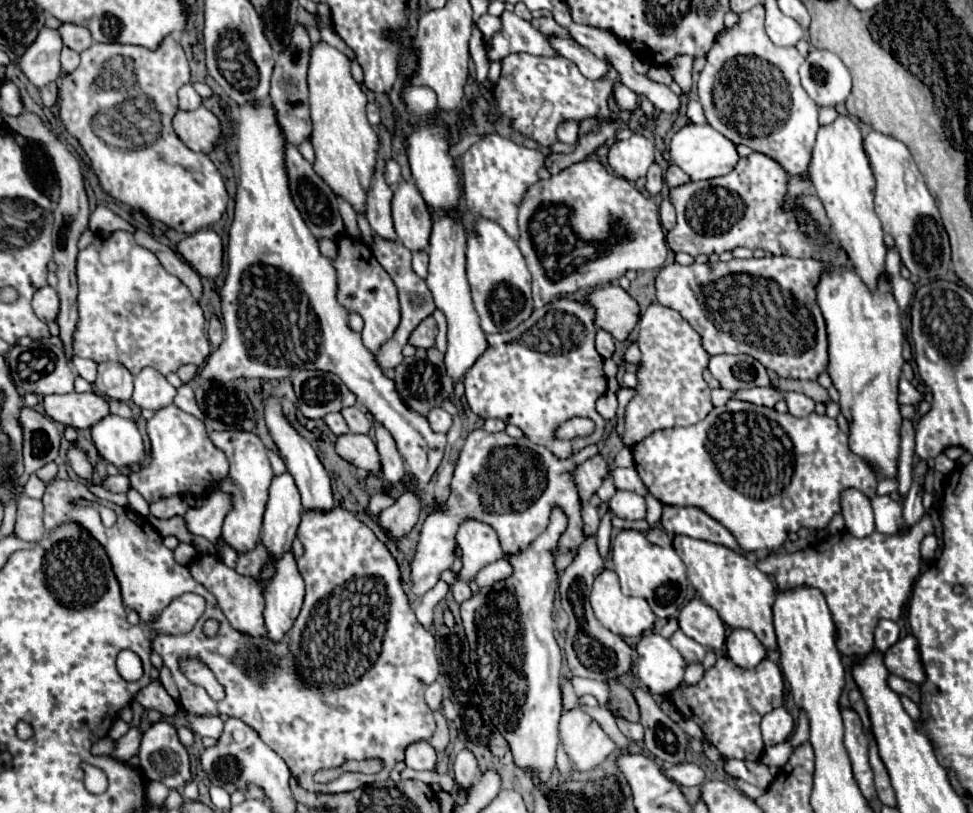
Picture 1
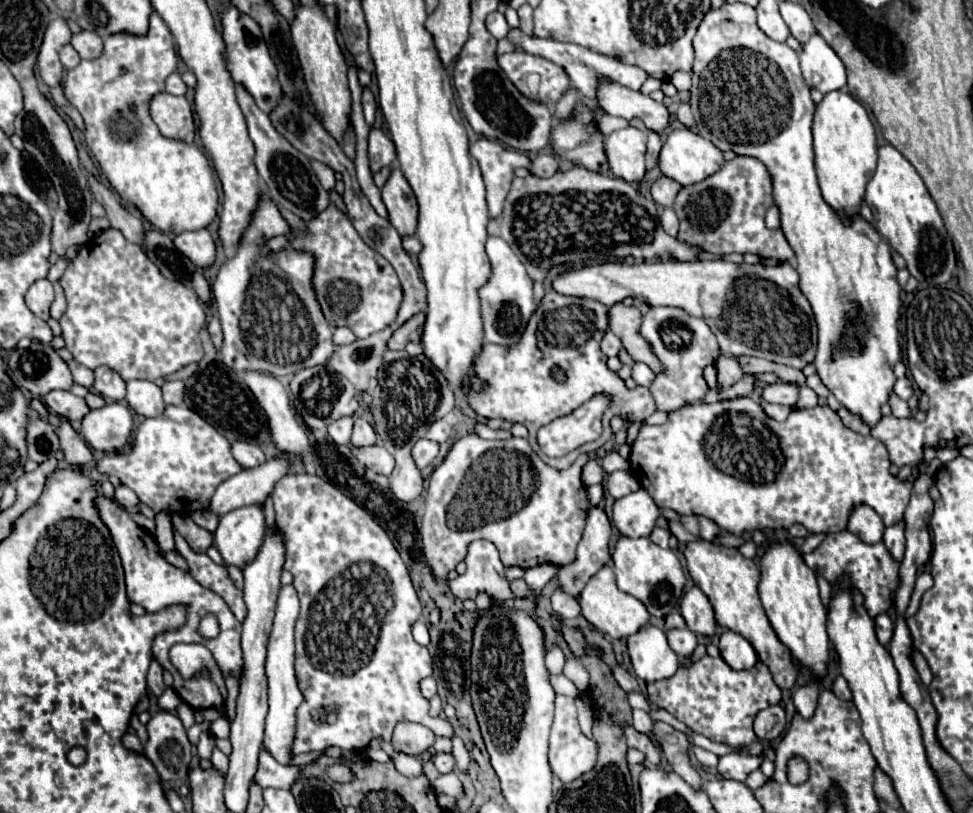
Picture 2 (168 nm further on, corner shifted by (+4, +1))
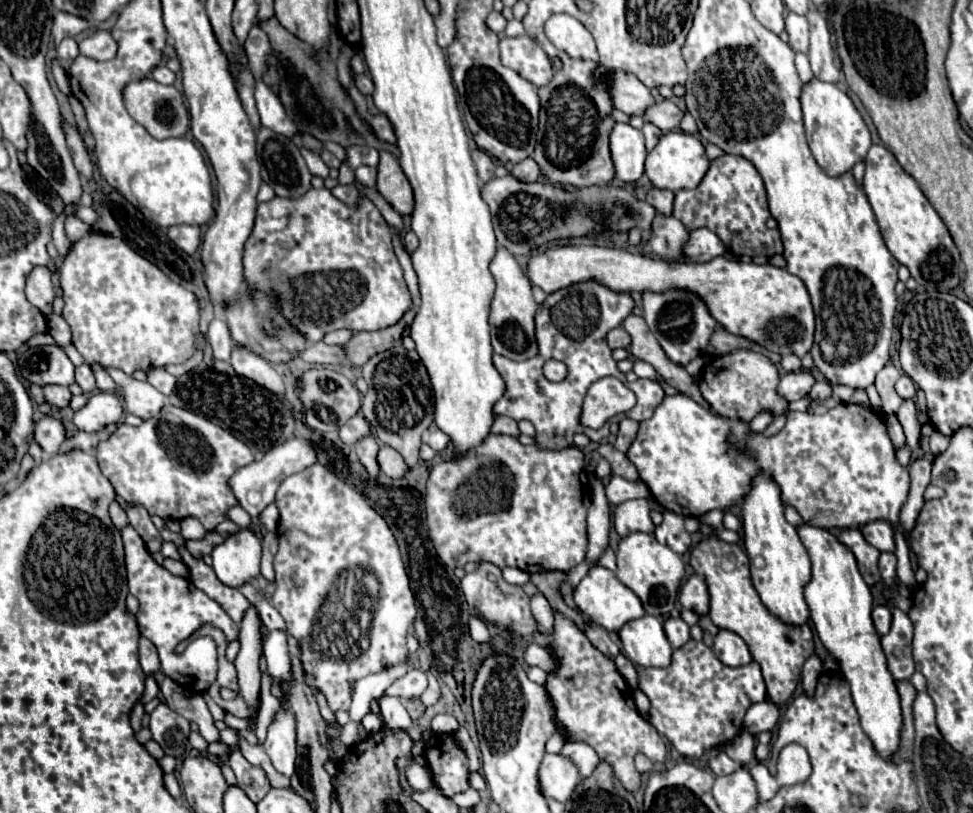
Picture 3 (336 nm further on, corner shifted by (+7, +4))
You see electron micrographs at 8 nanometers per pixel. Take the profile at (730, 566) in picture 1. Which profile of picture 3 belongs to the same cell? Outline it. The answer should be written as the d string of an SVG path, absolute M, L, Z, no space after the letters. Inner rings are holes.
M717 537L703 539L691 549L691 567L705 579L711 595L709 617L719 629L729 629L737 633L749 647L753 659L761 665L763 679L767 685L767 695L773 703L781 705L791 699L793 691L801 679L803 663L813 655L813 635L809 625L789 627L783 625L775 615L771 615L761 603L757 591L751 585L749 557L741 545L729 545Z

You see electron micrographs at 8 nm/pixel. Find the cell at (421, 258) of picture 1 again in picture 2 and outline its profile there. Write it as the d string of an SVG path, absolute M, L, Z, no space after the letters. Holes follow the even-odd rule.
M404 236L404 238L402 238L402 246L404 246L404 250L406 250L408 254L412 254L412 256L418 256L420 250L422 250L422 244L420 244L420 240L418 240L416 236Z

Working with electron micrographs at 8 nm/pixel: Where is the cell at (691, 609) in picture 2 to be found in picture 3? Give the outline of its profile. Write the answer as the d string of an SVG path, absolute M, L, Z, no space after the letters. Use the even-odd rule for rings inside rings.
M691 575L679 593L679 603L689 609L695 611L697 615L707 615L709 613L709 593L707 593L707 585L703 581L701 575Z

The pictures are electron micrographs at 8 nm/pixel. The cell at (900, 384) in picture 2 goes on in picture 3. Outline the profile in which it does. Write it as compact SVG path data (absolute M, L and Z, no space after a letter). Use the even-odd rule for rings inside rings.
M901 375L899 379L897 379L897 385L895 385L895 391L903 397L903 399L911 399L911 397L915 397L915 393L917 393L917 389L915 389L915 383L907 377L907 375Z

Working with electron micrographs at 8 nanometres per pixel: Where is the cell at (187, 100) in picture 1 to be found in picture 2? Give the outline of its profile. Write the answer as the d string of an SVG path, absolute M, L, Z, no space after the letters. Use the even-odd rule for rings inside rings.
M174 72L174 74L170 74L166 78L166 92L168 94L176 94L176 96L184 96L186 94L186 84L182 82L178 72Z

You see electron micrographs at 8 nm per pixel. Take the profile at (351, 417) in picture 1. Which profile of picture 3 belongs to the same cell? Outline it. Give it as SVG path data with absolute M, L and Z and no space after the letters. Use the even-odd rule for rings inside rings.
M365 435L365 439L359 439L355 445L353 445L353 451L357 453L359 461L365 465L365 469L371 473L371 475L377 475L379 473L379 465L377 465L377 451L379 451L379 445L375 441L373 435Z

